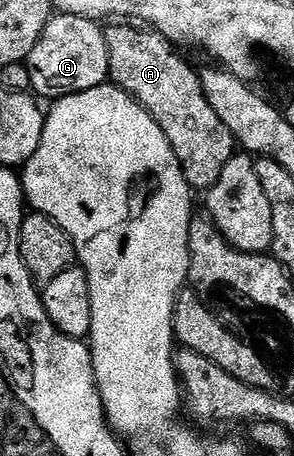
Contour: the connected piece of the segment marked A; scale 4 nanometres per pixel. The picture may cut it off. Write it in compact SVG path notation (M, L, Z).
M110 24L105 27L106 43L108 44L108 64L110 65L109 81L119 86L124 92L131 94L142 107L160 124L164 136L172 144L172 148L178 157L178 163L186 177L186 183L191 191L209 191L220 180L220 172L224 172L224 164L232 160L236 153L236 143L232 132L224 125L224 120L212 112L212 104L204 96L202 79L199 71L193 70L184 59L174 43L170 42L162 34L153 28L139 28L134 24Z

